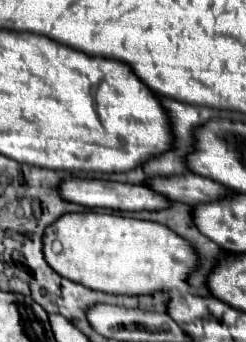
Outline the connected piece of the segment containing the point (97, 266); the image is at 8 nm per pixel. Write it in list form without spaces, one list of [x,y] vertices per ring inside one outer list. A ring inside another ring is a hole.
[[[101,212],[63,214],[49,224],[43,236],[43,254],[47,264],[73,282],[91,290],[109,294],[153,294],[161,288],[173,288],[185,282],[197,266],[197,256],[189,242],[163,224],[125,218]]]

